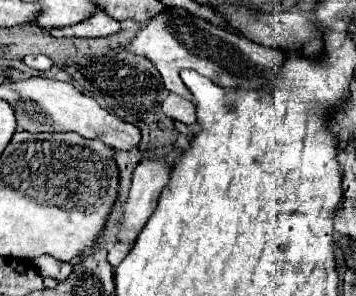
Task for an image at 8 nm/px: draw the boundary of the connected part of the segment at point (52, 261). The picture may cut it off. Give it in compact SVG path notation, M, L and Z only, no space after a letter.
M40 256L40 258L32 260L32 264L36 266L36 270L42 276L52 276L56 280L64 280L72 272L72 264L64 264L60 260L56 260L54 256Z

